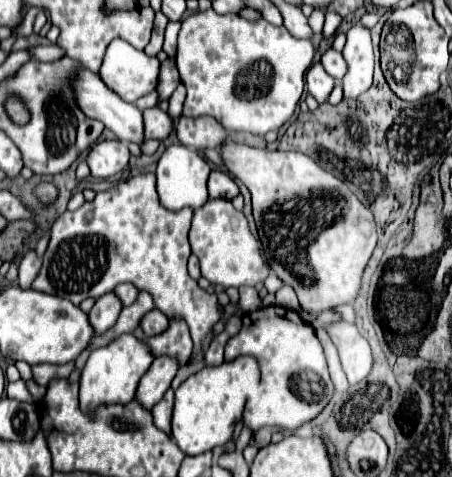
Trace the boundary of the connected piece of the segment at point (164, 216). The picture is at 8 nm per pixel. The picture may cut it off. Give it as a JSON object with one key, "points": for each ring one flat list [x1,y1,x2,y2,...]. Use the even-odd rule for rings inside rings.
{"points":[[154,173,134,175,112,189,98,191,92,203,84,203,76,211,66,211,54,221,44,265,32,289,70,299,74,305,80,305,88,297,98,299,118,283,132,283,138,289,146,289,166,317,178,313,186,319,194,343,190,359,194,359,198,353,204,353,214,339,212,329,220,313,216,293,202,291,186,273,190,221,190,207,180,211,162,207]]}

